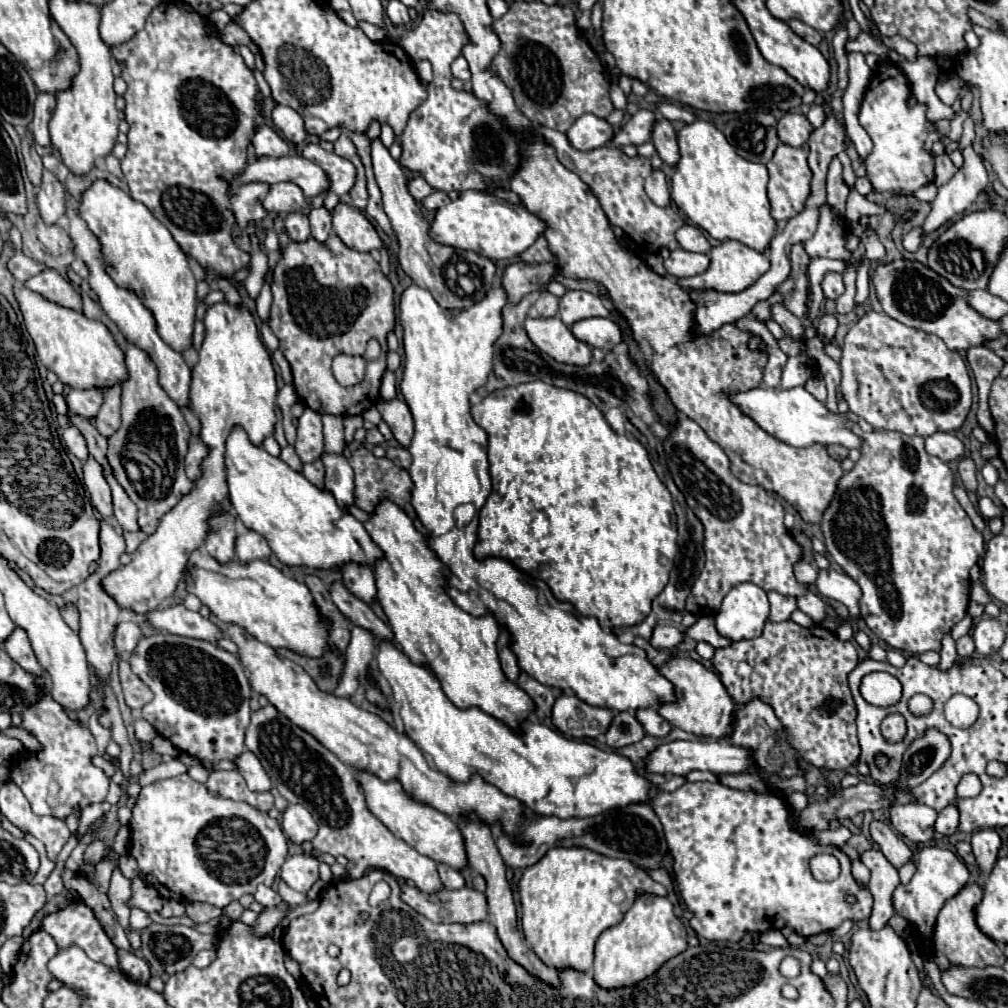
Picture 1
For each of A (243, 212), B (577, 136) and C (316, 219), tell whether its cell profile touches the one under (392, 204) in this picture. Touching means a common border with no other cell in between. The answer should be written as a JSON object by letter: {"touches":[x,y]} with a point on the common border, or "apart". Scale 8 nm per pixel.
{"A":"apart","B":"apart","C":"apart"}

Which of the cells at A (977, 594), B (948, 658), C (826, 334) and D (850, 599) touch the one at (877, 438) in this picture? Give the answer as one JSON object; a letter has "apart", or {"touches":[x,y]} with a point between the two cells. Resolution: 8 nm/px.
{"A":{"touches":[969,590]},"B":{"touches":[941,642]},"C":"apart","D":{"touches":[858,585]}}

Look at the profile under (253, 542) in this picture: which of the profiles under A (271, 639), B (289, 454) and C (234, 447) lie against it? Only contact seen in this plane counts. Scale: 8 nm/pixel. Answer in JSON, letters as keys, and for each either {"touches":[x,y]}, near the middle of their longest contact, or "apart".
{"A":{"touches":[251,560]},"B":"apart","C":{"touches":[264,537]}}

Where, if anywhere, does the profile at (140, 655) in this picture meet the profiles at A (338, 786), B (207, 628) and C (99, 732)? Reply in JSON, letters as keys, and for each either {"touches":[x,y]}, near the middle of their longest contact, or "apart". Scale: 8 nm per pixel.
{"A":{"touches":[245,730]},"B":{"touches":[187,636]},"C":"apart"}

